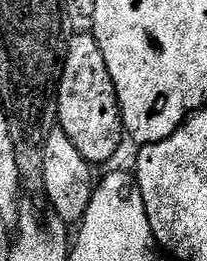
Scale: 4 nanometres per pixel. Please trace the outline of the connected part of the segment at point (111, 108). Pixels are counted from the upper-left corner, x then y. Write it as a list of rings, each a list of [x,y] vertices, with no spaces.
[[[85,35],[72,43],[76,46],[76,57],[67,62],[67,76],[61,76],[59,81],[58,92],[54,97],[54,113],[56,109],[57,115],[64,117],[59,119],[58,125],[65,129],[74,147],[87,162],[99,167],[119,151],[120,140],[125,140],[124,120],[120,118],[115,85],[95,40]]]

